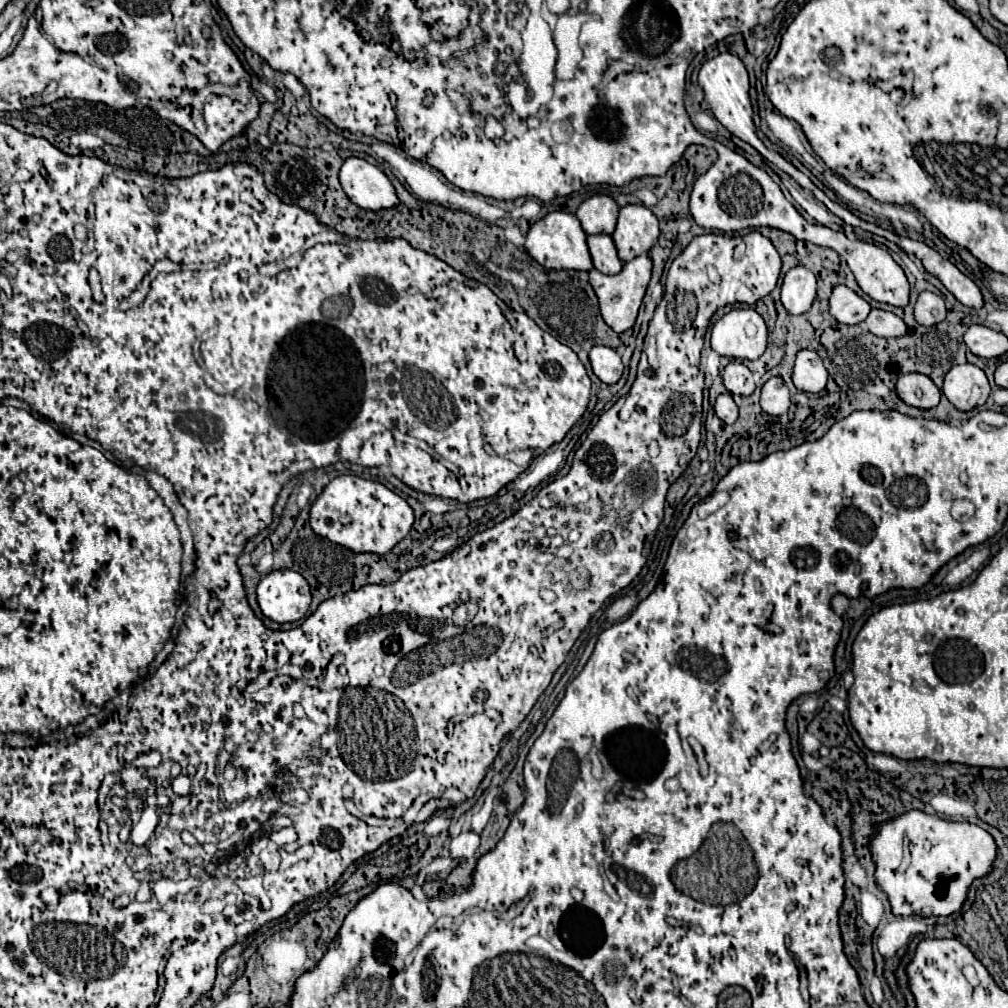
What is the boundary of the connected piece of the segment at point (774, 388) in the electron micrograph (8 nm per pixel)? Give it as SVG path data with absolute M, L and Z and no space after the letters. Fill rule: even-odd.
M771 377L761 389L761 409L769 415L783 415L791 405L789 389L781 377Z

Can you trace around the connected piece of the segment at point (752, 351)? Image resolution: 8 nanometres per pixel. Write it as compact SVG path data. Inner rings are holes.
M733 309L715 323L711 347L729 359L759 359L767 349L767 325L755 309Z

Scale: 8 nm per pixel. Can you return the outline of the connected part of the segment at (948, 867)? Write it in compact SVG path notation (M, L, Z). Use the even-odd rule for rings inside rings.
M909 811L901 817L895 817L889 823L881 823L879 833L875 835L875 839L871 843L871 851L873 851L875 861L879 865L877 867L879 869L877 883L887 893L887 897L891 901L893 915L903 915L903 917L907 917L907 915L949 917L949 915L961 911L973 881L989 875L993 871L993 861L997 859L997 843L985 829L981 829L977 825L971 825L971 823L945 821L945 819L939 819L935 815L927 815L927 813L921 813L921 811ZM905 839L909 839L911 863L909 863L907 869L901 869Z

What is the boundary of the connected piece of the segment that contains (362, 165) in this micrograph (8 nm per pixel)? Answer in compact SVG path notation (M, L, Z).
M349 157L341 167L339 181L347 197L363 209L381 211L399 205L399 197L389 177L365 159Z

